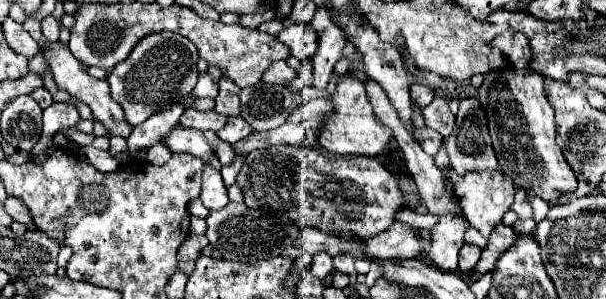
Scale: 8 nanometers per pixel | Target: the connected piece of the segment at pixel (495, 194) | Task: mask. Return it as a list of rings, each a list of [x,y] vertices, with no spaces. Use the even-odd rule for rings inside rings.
[[[448,165],[448,181],[454,187],[454,195],[460,197],[462,211],[468,219],[468,223],[486,239],[490,237],[492,229],[502,221],[502,215],[510,209],[514,201],[514,183],[510,177],[506,177],[500,169],[484,169],[484,171],[468,171],[466,175],[456,175],[454,169]]]

